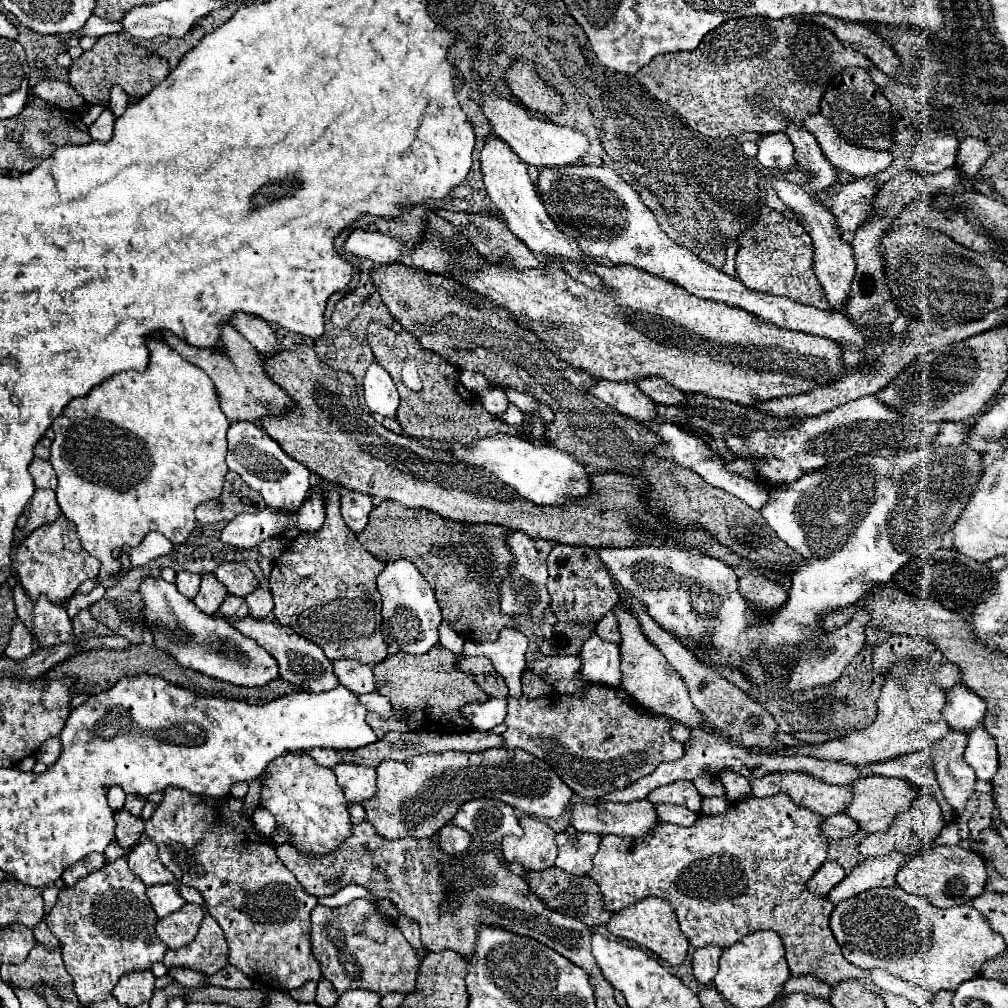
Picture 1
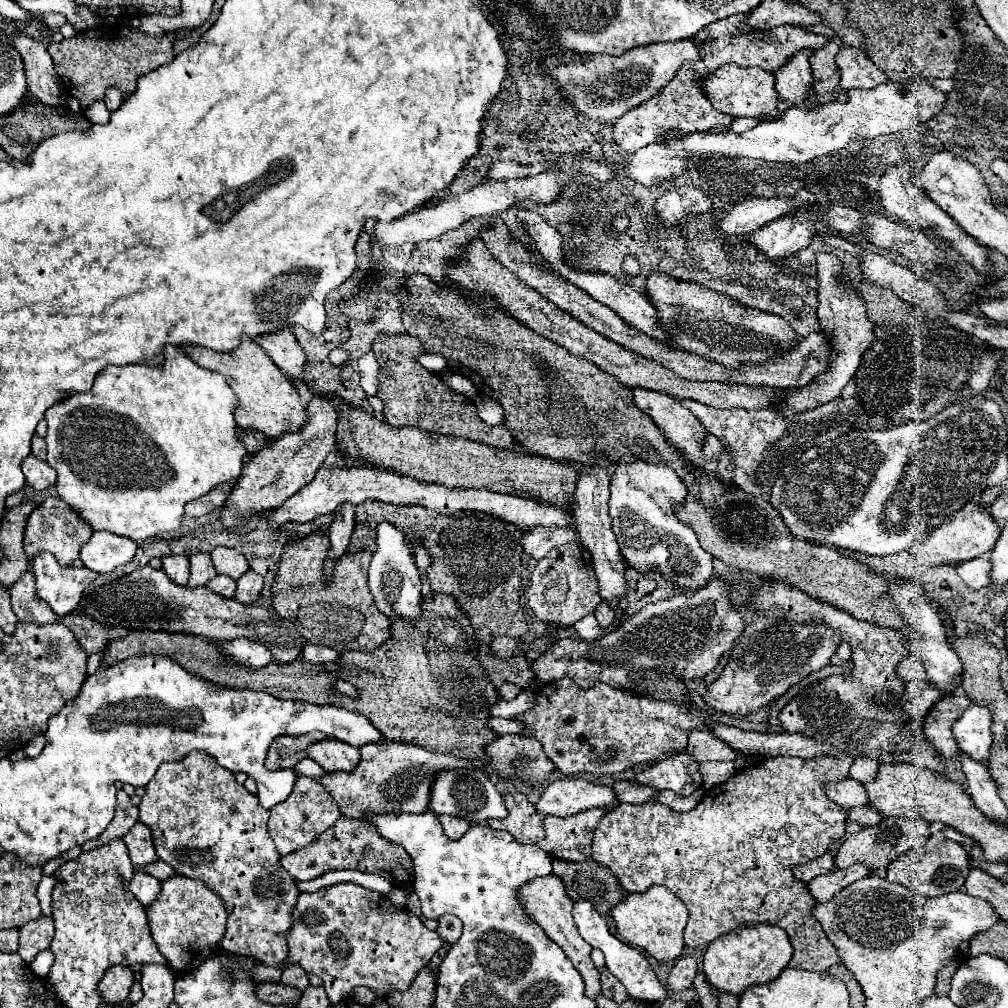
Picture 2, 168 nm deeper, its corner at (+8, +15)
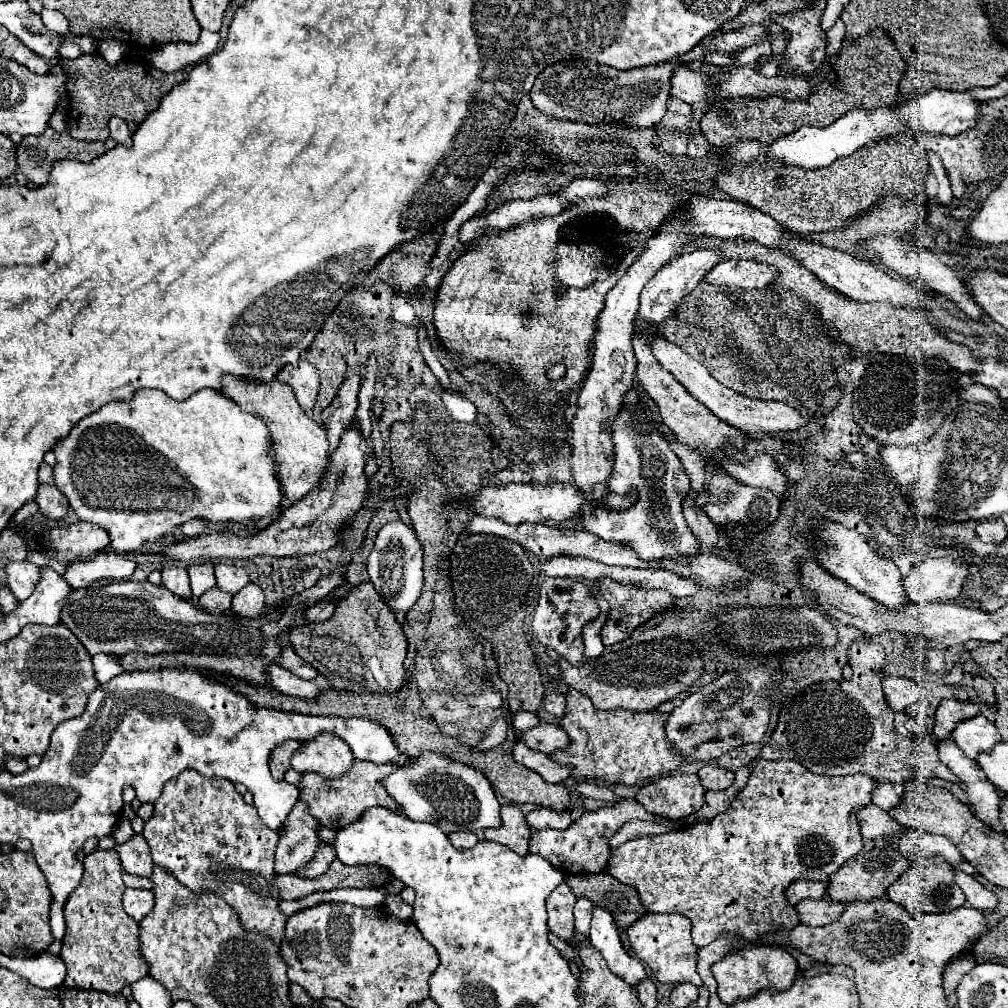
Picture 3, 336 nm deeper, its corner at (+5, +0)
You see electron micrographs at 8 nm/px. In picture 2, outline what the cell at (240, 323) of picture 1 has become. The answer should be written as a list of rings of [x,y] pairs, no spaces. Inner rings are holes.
[[[280,328],[272,334],[256,336],[254,342],[274,360],[274,364],[294,380],[302,378],[302,370],[306,366],[306,354],[298,346],[294,334],[288,328]]]

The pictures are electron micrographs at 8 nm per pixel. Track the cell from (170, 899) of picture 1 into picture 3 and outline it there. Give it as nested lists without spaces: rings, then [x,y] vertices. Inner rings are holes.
[[[125,889],[123,893],[123,909],[137,923],[151,913],[153,903],[155,903],[153,893],[147,889]]]

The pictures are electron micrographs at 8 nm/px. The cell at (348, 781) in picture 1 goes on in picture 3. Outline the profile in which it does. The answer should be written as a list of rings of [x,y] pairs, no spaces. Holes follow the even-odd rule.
[[[319,733],[317,737],[303,741],[299,751],[291,757],[291,767],[299,773],[317,771],[325,777],[339,777],[353,765],[353,753],[341,737]]]

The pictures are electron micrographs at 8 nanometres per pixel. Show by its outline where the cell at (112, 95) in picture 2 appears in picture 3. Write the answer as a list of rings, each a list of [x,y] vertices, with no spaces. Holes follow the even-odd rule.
[[[111,119],[109,121],[109,131],[111,131],[111,139],[115,139],[117,145],[123,145],[123,147],[133,145],[131,131],[129,131],[127,123],[123,123],[123,119]]]

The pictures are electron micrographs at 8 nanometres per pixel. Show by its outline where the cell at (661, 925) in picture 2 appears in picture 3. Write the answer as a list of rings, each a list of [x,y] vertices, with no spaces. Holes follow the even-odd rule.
[[[647,913],[639,921],[635,921],[627,929],[631,947],[635,955],[645,961],[653,973],[653,977],[661,983],[681,983],[681,979],[687,979],[693,985],[703,985],[695,971],[697,963],[697,945],[691,939],[691,923],[687,917],[681,915],[659,915],[659,913]]]

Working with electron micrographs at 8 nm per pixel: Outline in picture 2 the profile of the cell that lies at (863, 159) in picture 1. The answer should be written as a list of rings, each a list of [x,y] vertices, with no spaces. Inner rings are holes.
[[[808,50],[798,52],[784,68],[780,68],[776,74],[776,92],[782,100],[790,102],[792,106],[798,106],[802,110],[816,110],[820,104],[812,102],[808,96],[816,96],[812,90],[812,70],[808,62]]]

